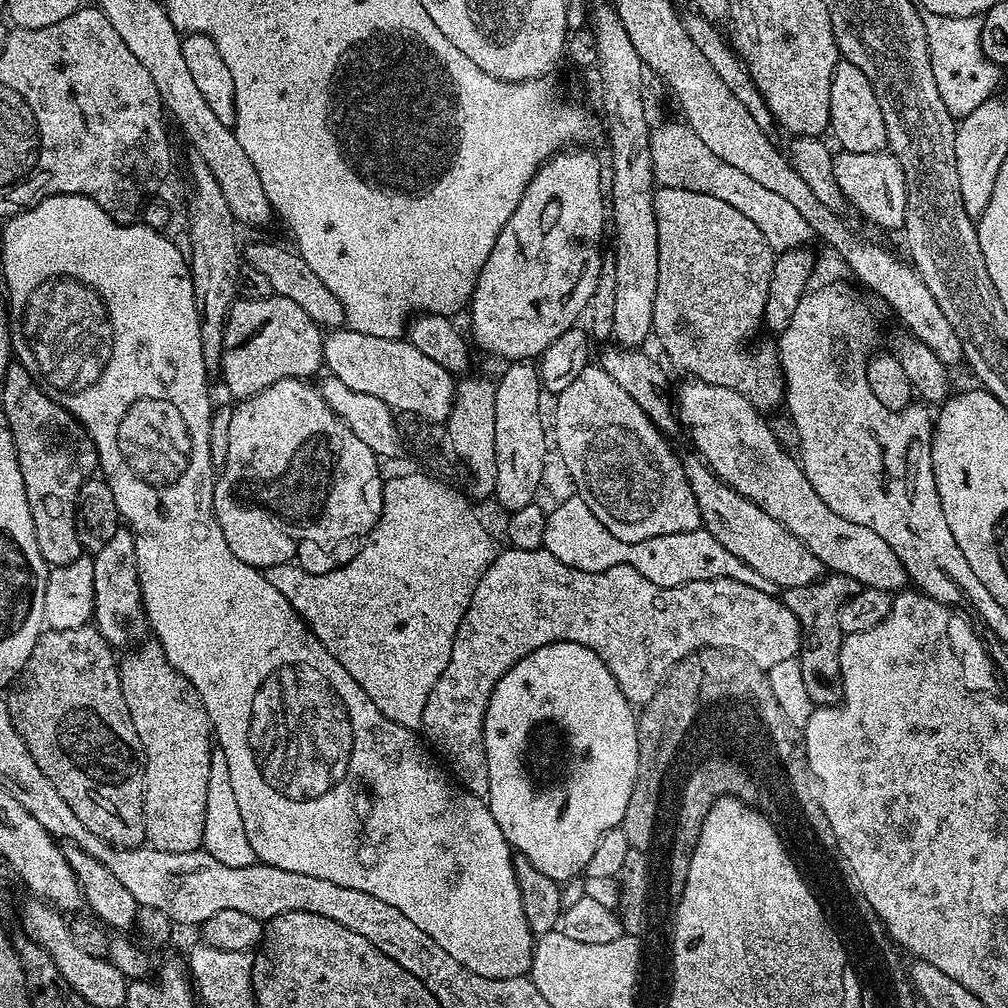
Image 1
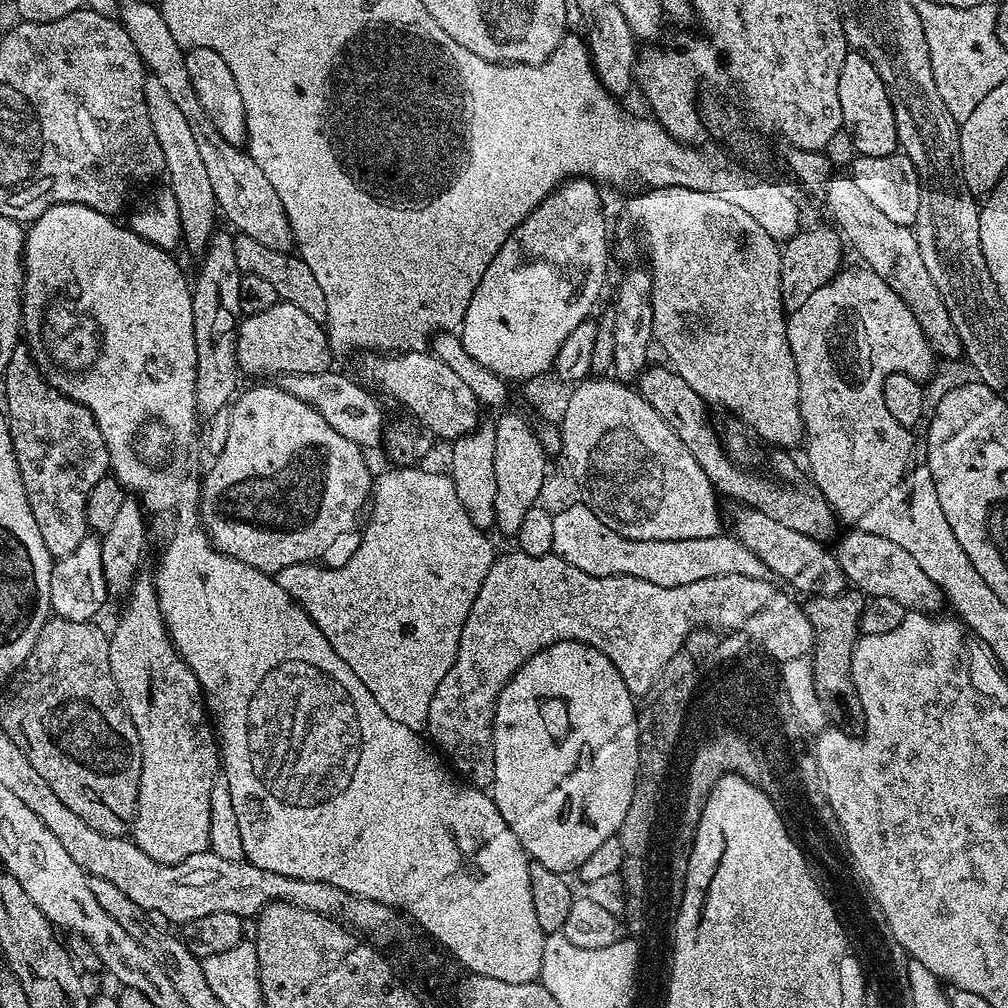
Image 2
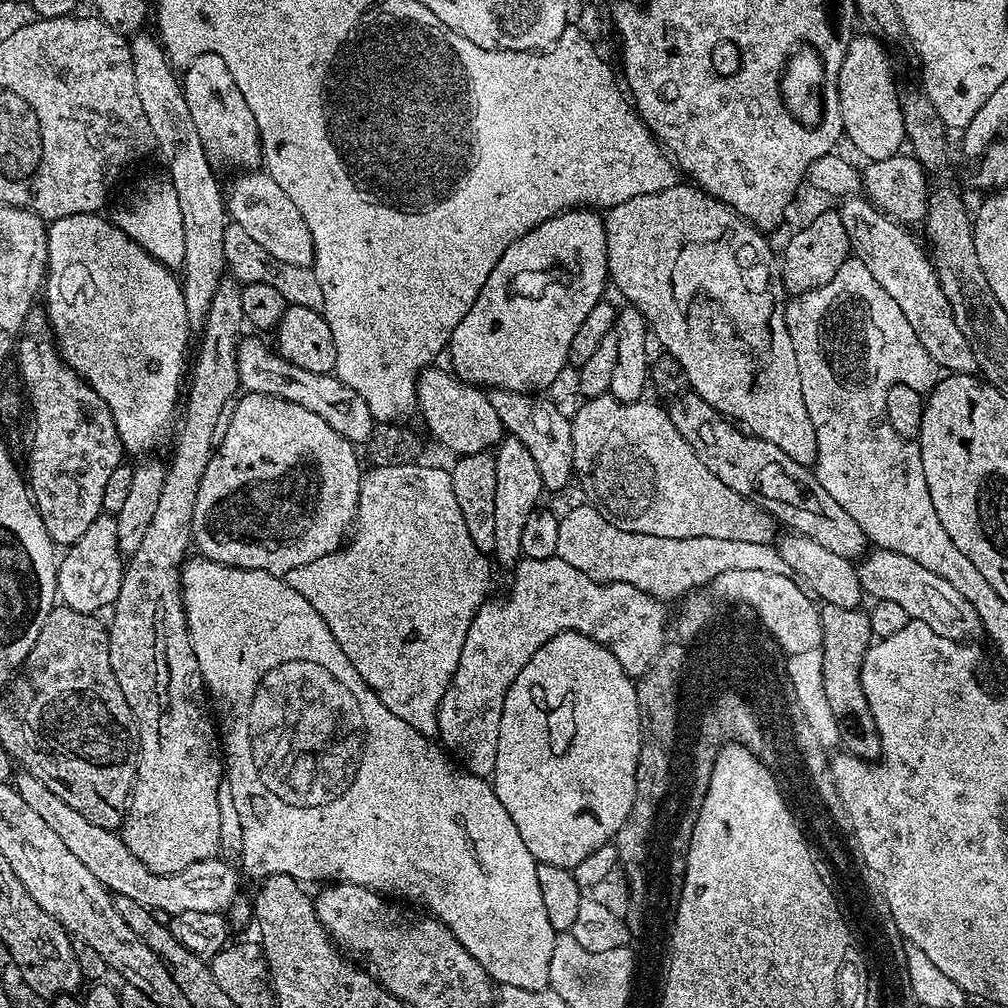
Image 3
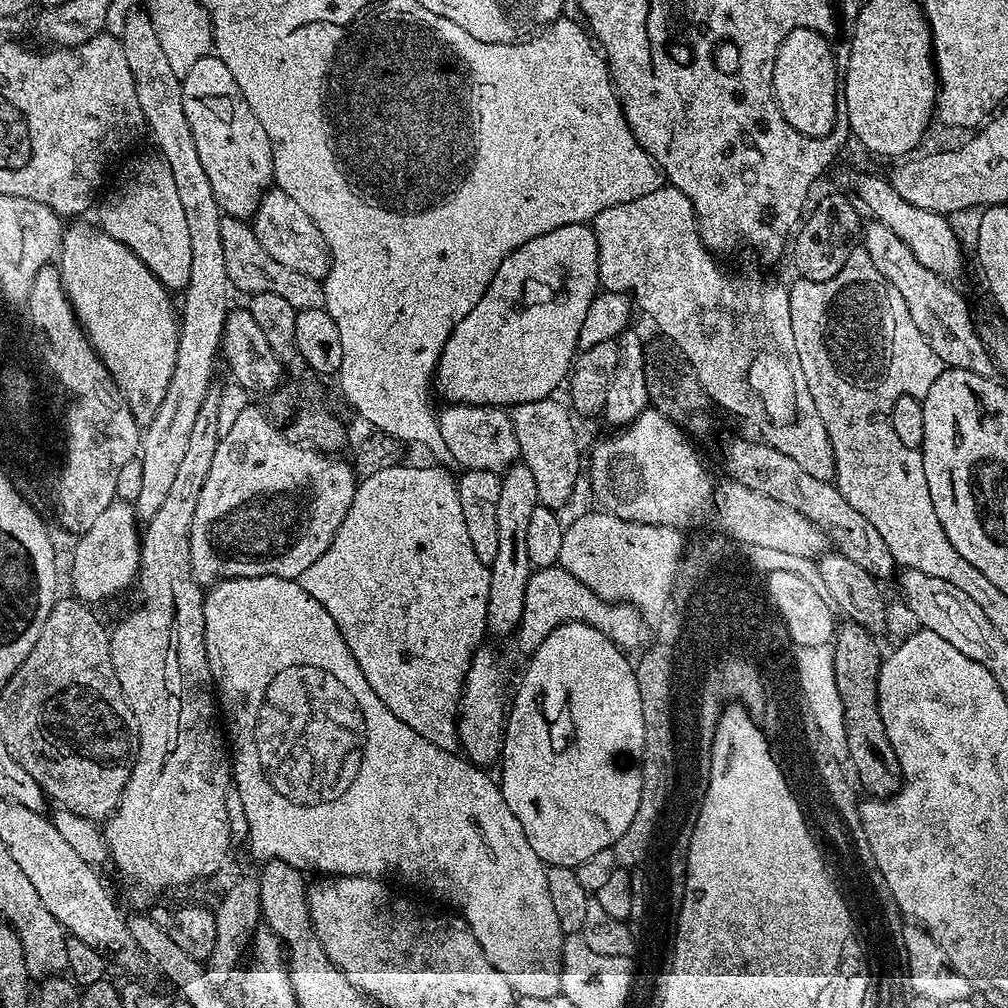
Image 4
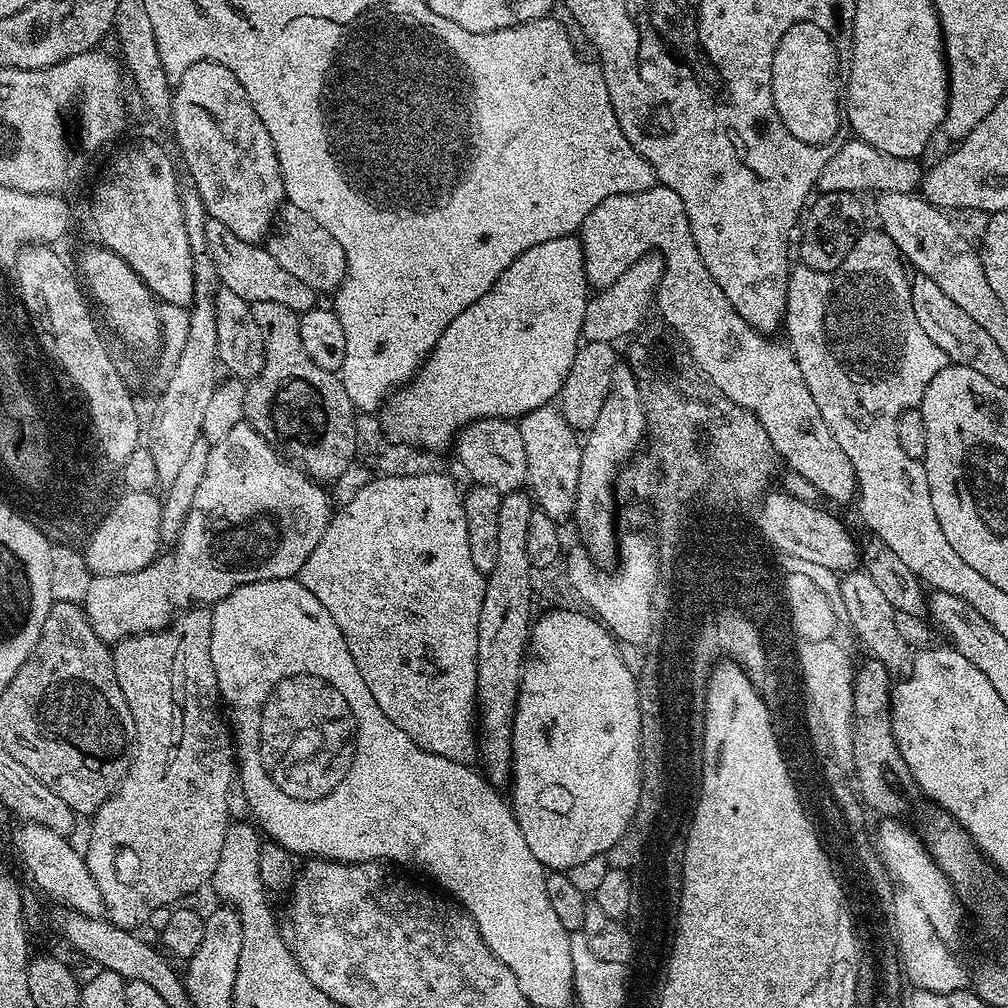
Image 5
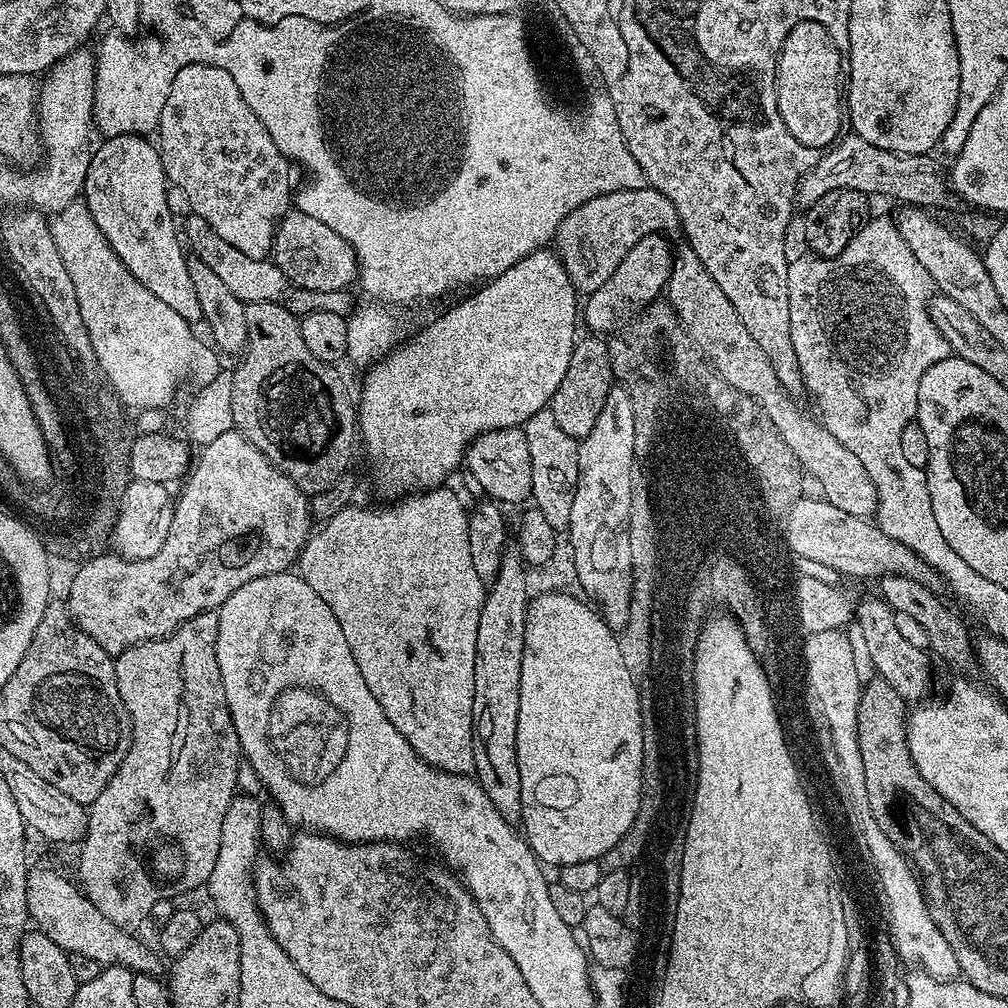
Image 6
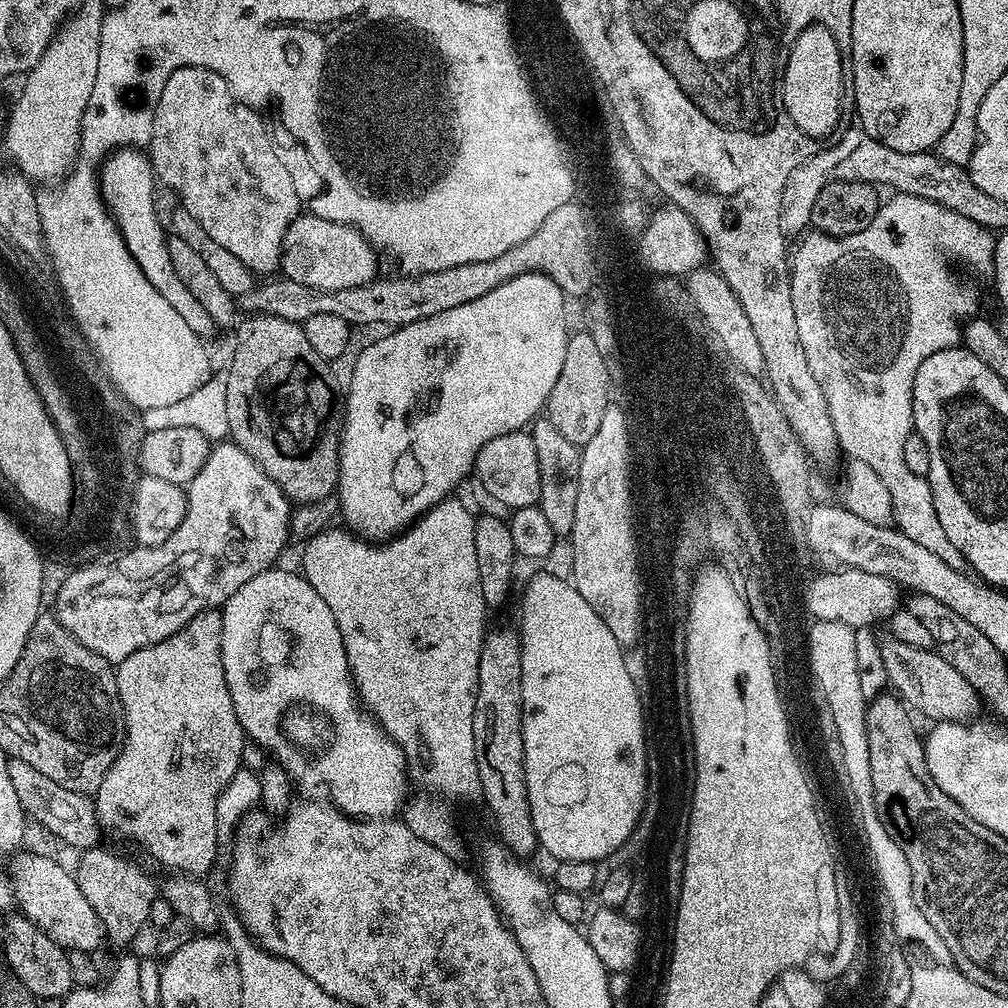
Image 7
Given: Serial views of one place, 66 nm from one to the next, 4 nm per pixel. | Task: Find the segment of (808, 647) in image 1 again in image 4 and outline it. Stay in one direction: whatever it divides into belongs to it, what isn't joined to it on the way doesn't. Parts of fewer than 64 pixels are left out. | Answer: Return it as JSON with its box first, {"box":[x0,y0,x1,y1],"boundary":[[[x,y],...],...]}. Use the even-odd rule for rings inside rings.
{"box":[831,622,901,797],"boundary":[[[844,622],[834,632],[831,645],[834,654],[834,678],[842,698],[842,714],[846,724],[846,745],[849,746],[851,771],[859,787],[864,787],[869,797],[893,796],[901,786],[898,758],[886,738],[886,728],[878,714],[876,701],[876,675],[880,669],[882,652],[876,649],[877,637],[862,625]]]}

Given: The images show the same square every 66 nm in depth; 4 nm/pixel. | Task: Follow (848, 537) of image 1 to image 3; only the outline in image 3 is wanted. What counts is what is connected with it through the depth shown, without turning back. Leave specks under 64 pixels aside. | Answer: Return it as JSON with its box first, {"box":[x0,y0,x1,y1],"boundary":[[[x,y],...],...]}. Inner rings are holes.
{"box":[858,548,985,642],"boundary":[[[876,548],[869,551],[859,561],[858,578],[863,591],[873,601],[885,600],[898,602],[902,610],[906,610],[909,620],[921,620],[934,630],[934,634],[942,634],[942,638],[950,638],[961,642],[976,642],[979,636],[985,635],[982,622],[978,618],[978,610],[946,582],[946,578],[938,578],[934,570],[926,570],[926,566],[918,566],[914,558],[906,558],[906,554],[898,554],[894,550]]]}

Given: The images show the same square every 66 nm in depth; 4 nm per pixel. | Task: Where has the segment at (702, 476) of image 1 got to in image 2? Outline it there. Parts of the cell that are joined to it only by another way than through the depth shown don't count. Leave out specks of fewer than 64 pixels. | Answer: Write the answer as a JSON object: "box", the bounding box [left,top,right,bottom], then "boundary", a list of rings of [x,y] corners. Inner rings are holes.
{"box":[732,505,848,596],"boundary":[[[746,505],[735,508],[732,514],[733,535],[766,563],[769,573],[780,576],[806,596],[837,596],[845,591],[848,583],[835,553],[826,550],[821,541],[778,523],[758,509]]]}

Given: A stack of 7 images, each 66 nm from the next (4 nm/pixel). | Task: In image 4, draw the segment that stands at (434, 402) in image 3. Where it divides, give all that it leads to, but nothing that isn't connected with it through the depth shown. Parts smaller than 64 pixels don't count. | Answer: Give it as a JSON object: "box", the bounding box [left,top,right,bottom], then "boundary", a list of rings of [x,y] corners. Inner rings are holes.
{"box":[438,404,521,474],"boundary":[[[453,404],[439,409],[438,419],[442,438],[457,465],[469,472],[503,474],[521,459],[512,417],[503,407],[491,404]]]}

